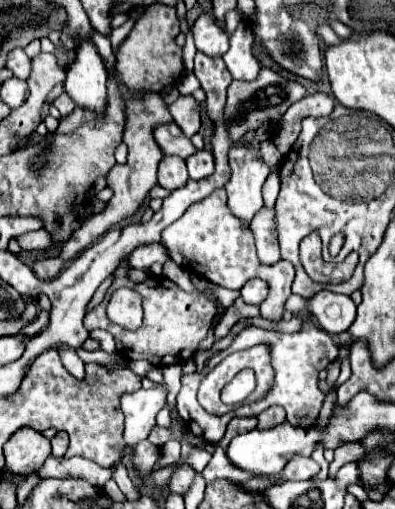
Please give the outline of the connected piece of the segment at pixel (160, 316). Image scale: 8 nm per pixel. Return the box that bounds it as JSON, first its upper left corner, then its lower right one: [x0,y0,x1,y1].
[84,261,216,367]

